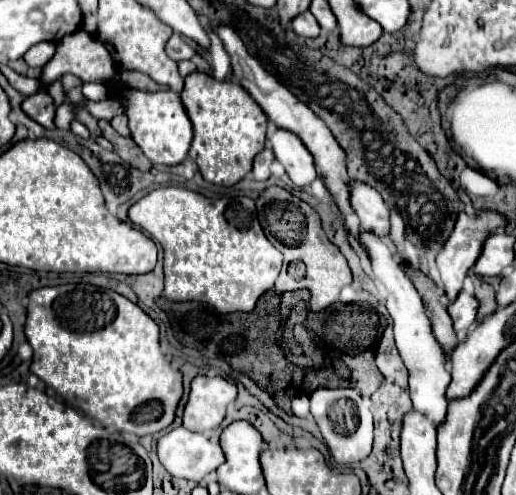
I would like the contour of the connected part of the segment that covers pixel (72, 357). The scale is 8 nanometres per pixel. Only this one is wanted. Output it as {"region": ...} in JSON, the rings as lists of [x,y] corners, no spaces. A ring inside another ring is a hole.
{"region":[[[64,284],[64,286],[40,288],[34,290],[28,298],[30,304],[26,314],[24,334],[33,350],[30,374],[36,374],[42,382],[46,382],[46,386],[52,392],[56,392],[68,406],[80,408],[90,420],[102,426],[116,426],[118,430],[144,436],[144,434],[156,434],[172,424],[176,406],[182,398],[182,374],[180,370],[172,368],[170,362],[166,362],[164,354],[160,352],[160,344],[158,344],[160,330],[146,312],[142,312],[128,298],[92,284]],[[96,312],[118,312],[118,316],[114,322],[106,324],[96,332],[94,328]],[[148,400],[158,400],[164,408],[164,414],[150,424],[142,424],[142,426],[132,424],[128,414],[132,414],[136,406]]]}

